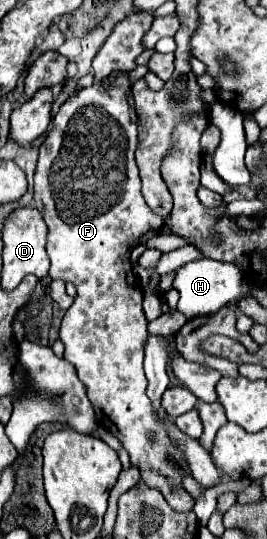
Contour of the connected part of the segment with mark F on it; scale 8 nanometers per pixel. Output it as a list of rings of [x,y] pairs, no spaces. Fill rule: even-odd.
[[[119,72],[114,78],[114,82],[108,82],[106,80],[96,80],[92,86],[80,90],[78,94],[72,94],[62,106],[60,110],[56,112],[54,120],[52,120],[52,128],[46,136],[46,140],[42,142],[40,146],[40,154],[38,154],[38,166],[36,166],[36,174],[34,174],[34,198],[40,198],[42,202],[42,216],[44,216],[44,222],[48,226],[48,244],[46,244],[46,252],[50,256],[50,278],[58,278],[58,280],[64,280],[64,282],[72,282],[78,290],[78,296],[74,300],[74,304],[70,306],[70,310],[66,312],[64,320],[62,320],[62,328],[60,328],[60,338],[66,346],[64,350],[64,358],[68,362],[74,364],[76,372],[78,372],[78,378],[80,382],[84,384],[86,388],[86,394],[88,394],[88,400],[92,402],[94,406],[94,412],[96,412],[96,420],[102,422],[108,430],[112,430],[114,436],[118,436],[118,440],[122,442],[122,446],[128,450],[130,454],[130,460],[142,470],[142,480],[152,486],[152,488],[158,488],[166,500],[170,502],[170,506],[178,512],[186,512],[186,510],[192,510],[194,506],[194,498],[180,486],[182,484],[182,476],[184,474],[190,474],[188,472],[188,466],[186,462],[182,460],[180,452],[176,452],[174,444],[170,444],[170,438],[168,434],[164,432],[162,424],[158,424],[156,420],[156,414],[152,412],[152,404],[150,404],[150,398],[146,396],[146,376],[144,376],[144,368],[142,368],[142,362],[144,362],[144,352],[142,348],[146,346],[146,316],[144,316],[144,310],[142,310],[142,288],[136,286],[136,276],[132,274],[132,264],[130,264],[130,252],[138,246],[138,244],[144,244],[146,240],[150,240],[152,236],[160,234],[162,228],[164,228],[164,218],[154,214],[144,198],[142,198],[142,192],[140,192],[140,178],[138,178],[138,166],[134,162],[134,150],[136,150],[136,144],[138,144],[138,120],[136,120],[136,112],[134,112],[134,106],[132,106],[132,92],[130,92],[130,80],[128,80],[128,75],[126,73]],[[166,454],[172,454],[178,458],[178,464],[182,470],[178,470],[172,462],[168,462]],[[170,484],[176,484],[176,490],[172,492]]]

